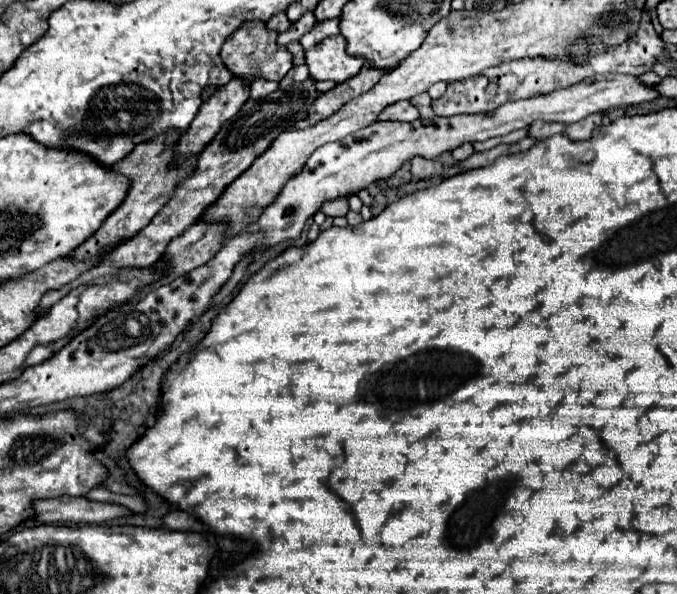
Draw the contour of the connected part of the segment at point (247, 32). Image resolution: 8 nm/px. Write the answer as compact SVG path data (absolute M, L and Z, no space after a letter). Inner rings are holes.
M259 22L245 24L223 44L221 60L229 68L229 72L241 78L245 84L251 84L255 78L279 82L293 68L293 62L291 62L291 54L285 48L279 48L275 40L277 40L277 32L267 30L265 24Z

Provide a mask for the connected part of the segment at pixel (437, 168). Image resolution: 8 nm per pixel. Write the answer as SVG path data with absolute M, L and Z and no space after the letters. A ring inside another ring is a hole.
M413 158L411 160L411 174L417 180L431 178L433 174L441 174L443 164L439 160L425 160L425 158Z

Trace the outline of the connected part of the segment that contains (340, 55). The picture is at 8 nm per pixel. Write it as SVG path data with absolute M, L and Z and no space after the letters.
M339 34L327 38L325 44L317 44L315 48L307 50L305 64L309 66L309 76L317 82L333 80L335 84L355 76L365 60L359 56L347 56L345 44L345 38Z

